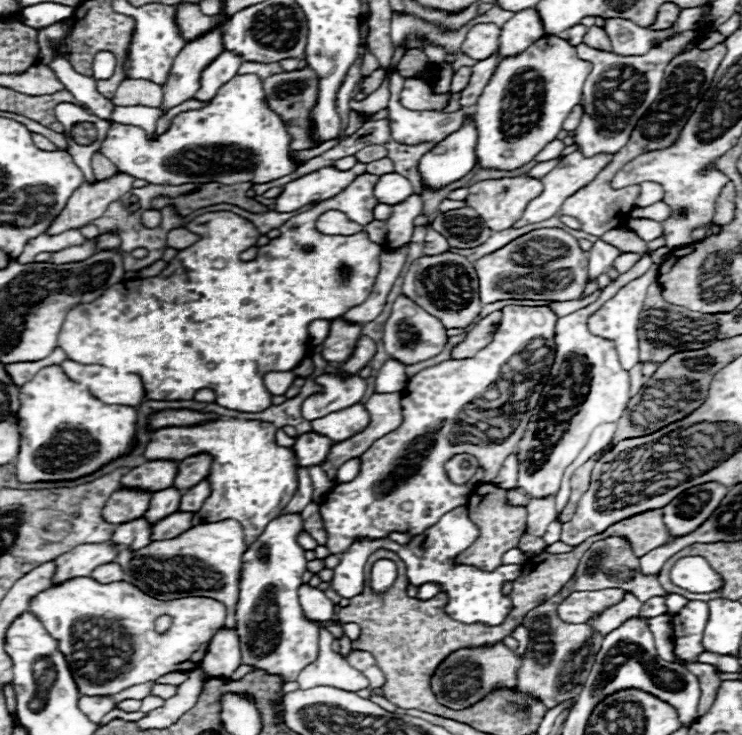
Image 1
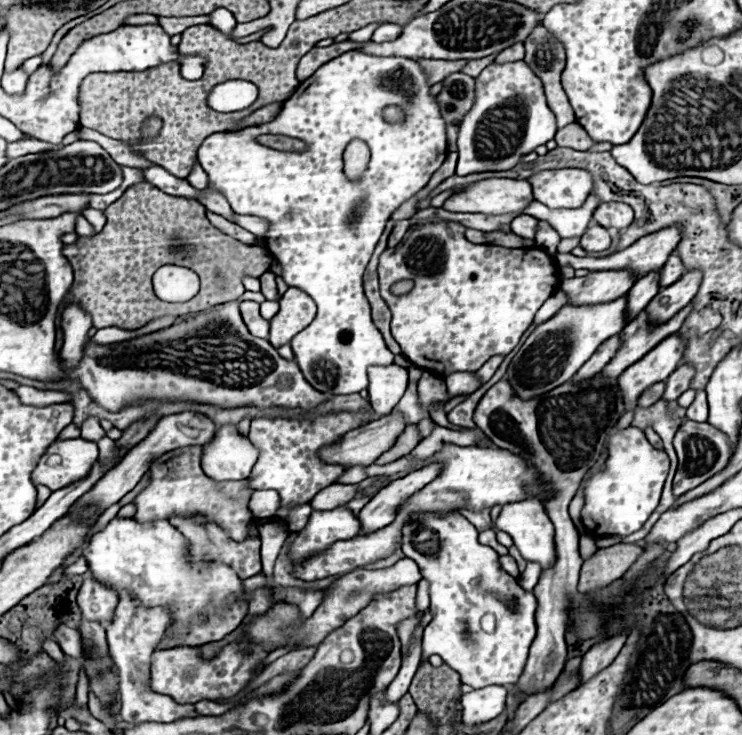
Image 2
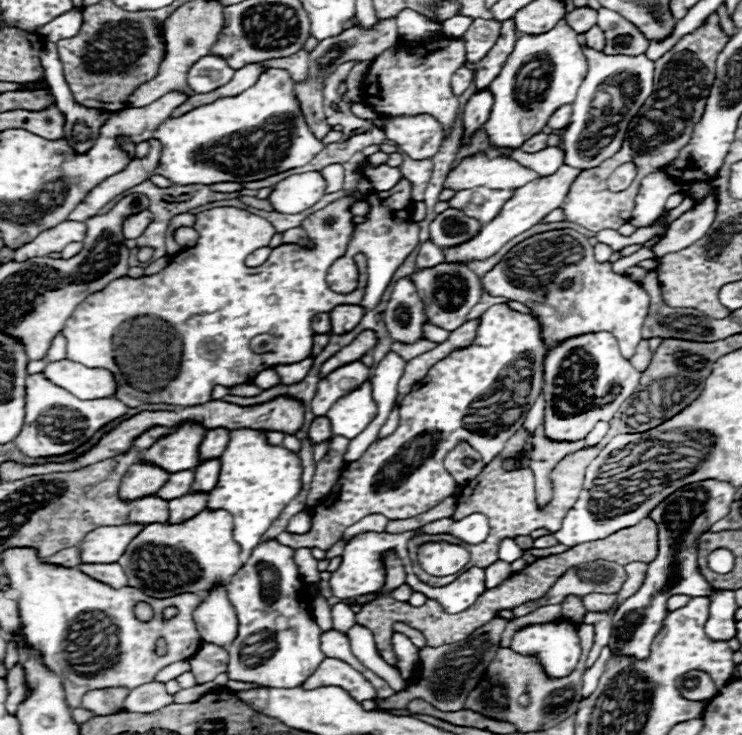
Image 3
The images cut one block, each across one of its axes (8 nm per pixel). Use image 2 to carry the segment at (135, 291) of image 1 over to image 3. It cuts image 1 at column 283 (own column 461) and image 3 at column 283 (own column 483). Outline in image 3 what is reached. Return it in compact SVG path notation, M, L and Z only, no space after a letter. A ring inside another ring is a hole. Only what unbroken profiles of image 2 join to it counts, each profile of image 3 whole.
M348 194L304 220L304 230L316 244L314 250L306 250L296 244L282 244L280 254L270 254L268 260L256 268L248 268L244 260L256 248L268 246L274 234L272 224L232 206L200 212L192 226L200 234L194 248L186 248L172 256L170 264L154 276L124 276L122 280L114 280L110 288L96 292L74 310L74 316L66 320L66 328L62 330L68 358L90 368L108 368L114 372L120 384L116 398L130 408L160 402L182 408L196 406L210 402L210 390L214 386L234 388L250 384L256 374L266 368L294 364L308 358L314 336L310 328L312 318L342 304L360 304L364 298L368 278L364 254L356 256L360 280L354 292L338 294L326 284L328 268L336 258L344 256L356 228L352 222L354 214L350 212L354 202L356 198ZM234 214L238 214L238 240L234 240L234 228L230 228L230 224L234 224ZM330 216L336 218L336 224L326 226ZM150 316L160 320L150 320ZM162 320L166 324L162 324ZM116 332L118 362L112 342ZM258 334L278 338L278 348L264 354L252 352L250 340ZM162 352L178 354L174 354L176 358L166 358Z

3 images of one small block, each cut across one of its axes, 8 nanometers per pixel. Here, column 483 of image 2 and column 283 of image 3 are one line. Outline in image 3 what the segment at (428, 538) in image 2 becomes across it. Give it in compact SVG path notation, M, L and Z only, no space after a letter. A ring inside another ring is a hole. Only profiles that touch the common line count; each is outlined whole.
M274 538L260 542L226 586L228 600L238 616L238 636L228 648L230 662L226 672L230 680L294 688L324 660L320 650L322 630L308 612L306 596L302 596L304 582L294 562L294 552L294 548L284 546ZM250 648L258 648L256 654L260 656L256 664L250 662Z

